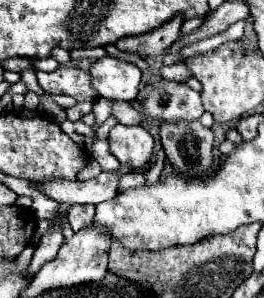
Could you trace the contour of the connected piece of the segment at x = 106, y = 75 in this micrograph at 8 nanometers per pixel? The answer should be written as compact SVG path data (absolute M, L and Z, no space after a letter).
M104 56L90 66L92 88L108 100L134 100L138 96L138 84L142 72L136 64Z

